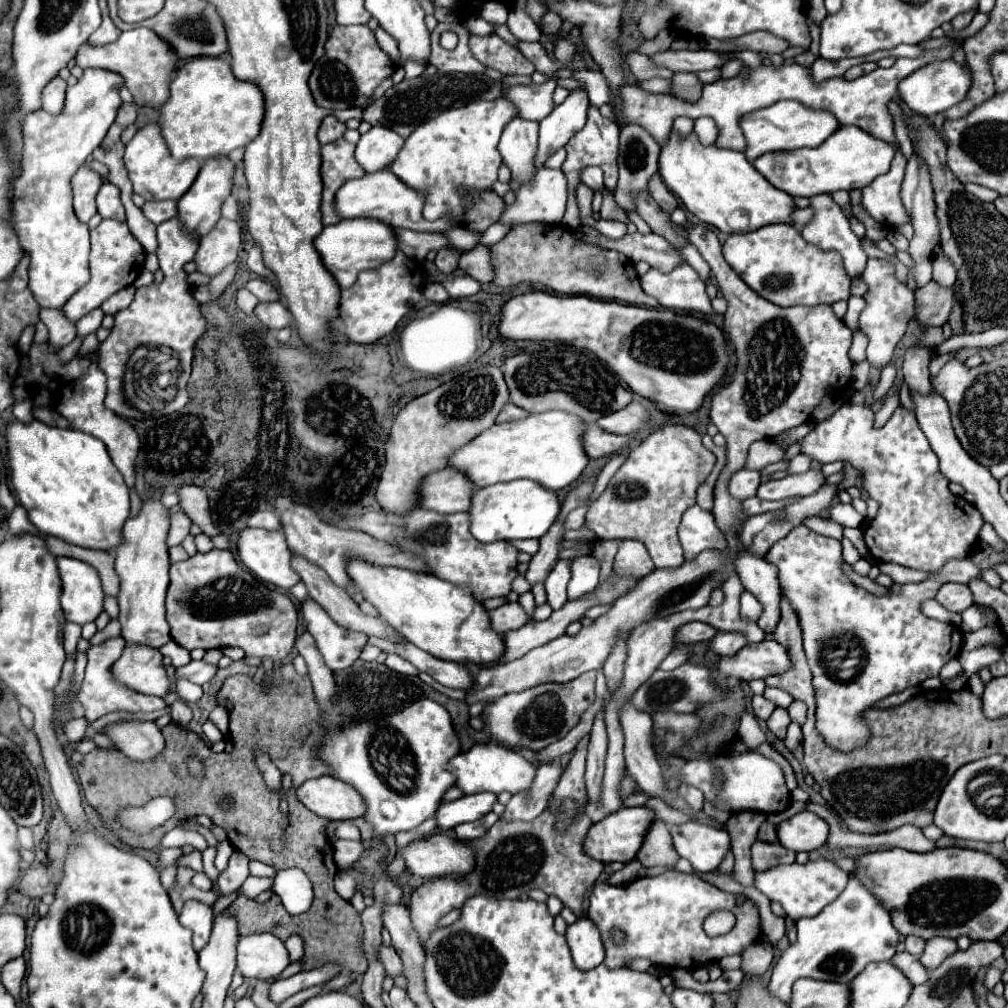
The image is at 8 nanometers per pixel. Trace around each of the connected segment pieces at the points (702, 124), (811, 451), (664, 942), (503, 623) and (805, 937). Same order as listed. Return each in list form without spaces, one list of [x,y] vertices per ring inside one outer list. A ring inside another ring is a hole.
[[[701,117],[701,119],[695,121],[695,133],[699,135],[699,141],[701,141],[703,145],[715,143],[715,139],[717,139],[717,135],[719,135],[713,119],[709,119],[709,117]]]
[[[845,403],[837,409],[835,415],[831,415],[823,423],[817,423],[815,429],[805,439],[801,439],[801,453],[811,455],[811,459],[819,463],[849,461],[853,469],[861,475],[863,489],[871,499],[879,503],[875,519],[863,533],[871,557],[879,563],[897,563],[909,569],[939,571],[951,559],[969,557],[971,547],[979,539],[979,531],[985,523],[981,513],[963,497],[957,497],[949,491],[949,481],[943,479],[943,475],[939,473],[939,459],[927,443],[927,437],[923,435],[915,413],[907,411],[901,405],[895,409],[891,419],[883,427],[875,429],[871,409],[857,403]]]
[[[669,869],[659,877],[645,877],[645,879],[635,879],[627,885],[619,885],[613,887],[609,883],[597,883],[591,891],[589,897],[589,911],[587,917],[599,927],[601,937],[603,937],[603,945],[605,945],[605,967],[609,969],[621,969],[627,967],[629,961],[633,959],[649,959],[655,965],[665,965],[665,967],[683,967],[683,969],[699,969],[703,965],[709,965],[713,961],[719,961],[727,955],[741,955],[743,949],[747,949],[751,943],[755,943],[761,935],[761,917],[759,917],[759,909],[755,905],[755,901],[745,899],[741,903],[737,903],[737,895],[725,893],[705,881],[701,881],[699,877],[693,875],[685,875],[677,869]],[[719,909],[727,909],[737,917],[735,927],[727,933],[727,935],[719,935],[719,937],[709,937],[703,931],[703,921],[707,915],[711,915],[713,911]],[[621,931],[625,935],[623,943],[615,943],[613,941],[613,933]]]
[[[505,603],[505,605],[489,611],[489,619],[491,619],[491,627],[497,633],[503,633],[503,631],[523,627],[527,623],[527,613],[523,611],[523,607],[519,603]]]
[[[851,877],[845,891],[829,907],[825,907],[815,917],[803,917],[797,921],[797,943],[789,945],[775,963],[771,971],[769,993],[789,1005],[791,987],[801,977],[849,983],[869,963],[889,961],[895,955],[899,937],[899,931],[891,923],[889,909],[883,907],[869,887],[861,885],[857,877]]]

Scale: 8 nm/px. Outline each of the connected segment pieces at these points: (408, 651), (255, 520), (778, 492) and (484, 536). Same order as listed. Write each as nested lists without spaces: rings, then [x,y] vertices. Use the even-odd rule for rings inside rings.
[[[371,637],[369,645],[375,645],[375,647],[383,649],[385,653],[401,655],[403,659],[413,663],[419,671],[429,673],[441,685],[447,685],[447,687],[453,687],[453,689],[463,689],[463,691],[469,691],[469,687],[473,685],[473,675],[461,663],[437,659],[437,657],[421,651],[419,647],[415,647],[413,643],[409,643],[405,639],[399,641],[399,643],[393,643],[389,639]]]
[[[257,511],[249,517],[247,521],[249,527],[263,527],[263,529],[271,529],[271,531],[279,531],[281,523],[279,517],[273,511]]]
[[[807,471],[801,475],[787,475],[783,479],[773,479],[769,483],[761,483],[757,489],[757,497],[765,501],[787,499],[793,495],[811,495],[825,483],[821,471]]]
[[[515,479],[507,483],[497,483],[481,487],[473,495],[471,515],[471,533],[475,539],[489,543],[499,539],[529,539],[541,537],[557,521],[561,511],[557,493],[541,487],[531,479]]]

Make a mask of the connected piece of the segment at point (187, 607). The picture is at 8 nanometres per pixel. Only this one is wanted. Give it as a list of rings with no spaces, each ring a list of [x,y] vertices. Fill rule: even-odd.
[[[211,549],[209,553],[197,553],[183,563],[173,563],[171,585],[167,591],[167,621],[171,625],[171,637],[189,651],[197,647],[219,649],[231,645],[241,647],[245,651],[245,657],[269,657],[273,661],[283,661],[291,653],[295,643],[297,609],[287,595],[269,589],[263,581],[253,577],[239,563],[235,563],[231,551]]]

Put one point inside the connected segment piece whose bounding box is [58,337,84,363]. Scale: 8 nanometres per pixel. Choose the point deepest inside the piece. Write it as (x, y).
(69, 351)

